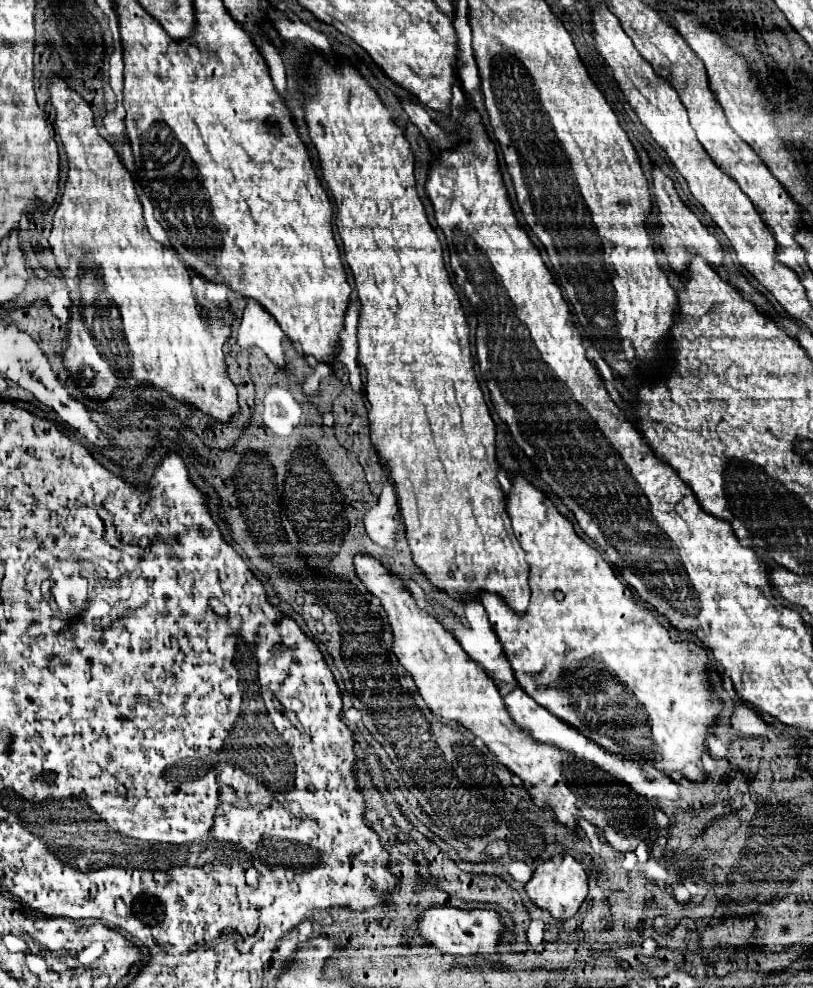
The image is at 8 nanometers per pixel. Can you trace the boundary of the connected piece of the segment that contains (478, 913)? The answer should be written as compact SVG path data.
M440 905L440 907L430 907L428 911L422 913L422 919L418 921L418 935L430 943L430 947L442 951L442 953L450 953L454 957L472 957L478 955L486 961L498 959L500 955L494 953L498 939L504 933L504 923L500 921L496 911L488 911L488 909L454 909L448 905Z

